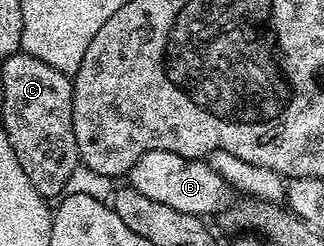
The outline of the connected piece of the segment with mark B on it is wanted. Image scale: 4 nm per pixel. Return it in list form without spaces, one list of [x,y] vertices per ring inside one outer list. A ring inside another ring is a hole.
[[[147,149],[130,168],[128,180],[136,191],[140,191],[140,195],[148,195],[148,199],[176,207],[176,211],[199,215],[207,215],[214,208],[217,210],[223,204],[221,201],[225,199],[226,187],[228,188],[227,179],[205,160],[182,157],[171,149]]]

